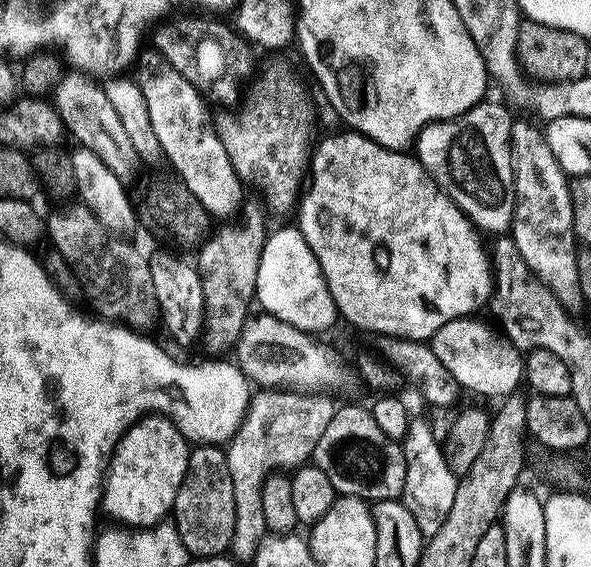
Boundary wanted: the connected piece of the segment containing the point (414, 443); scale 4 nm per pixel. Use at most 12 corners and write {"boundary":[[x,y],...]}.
{"boundary":[[410,420],[403,504],[422,538],[443,527],[459,480],[433,429]]}

